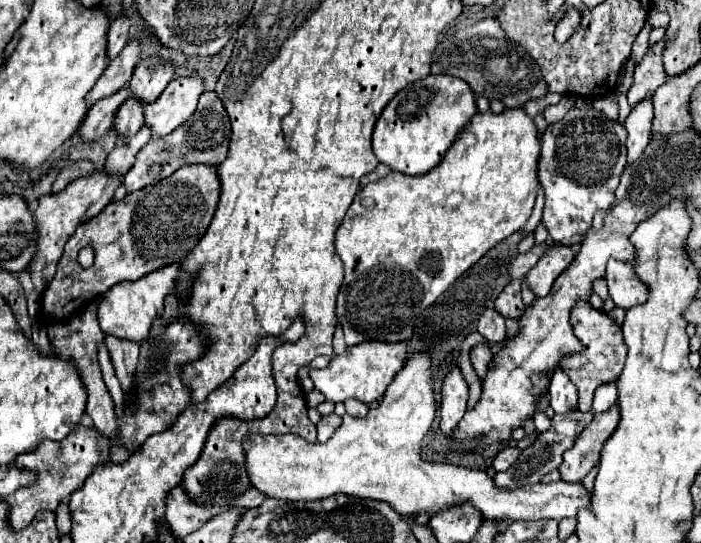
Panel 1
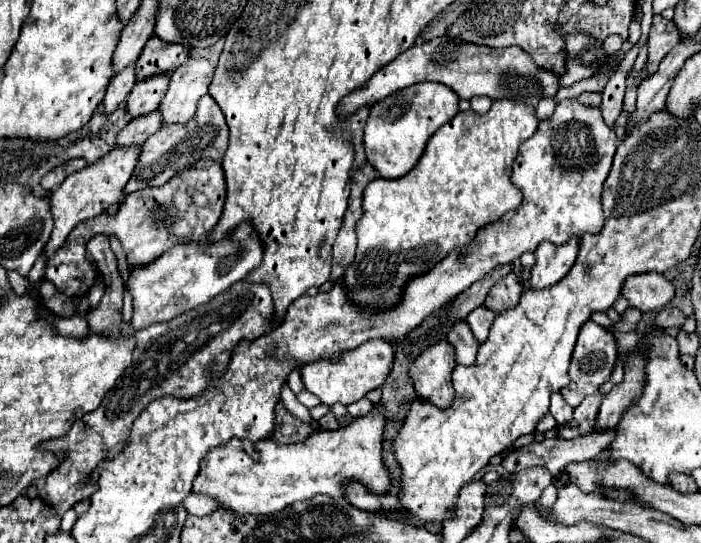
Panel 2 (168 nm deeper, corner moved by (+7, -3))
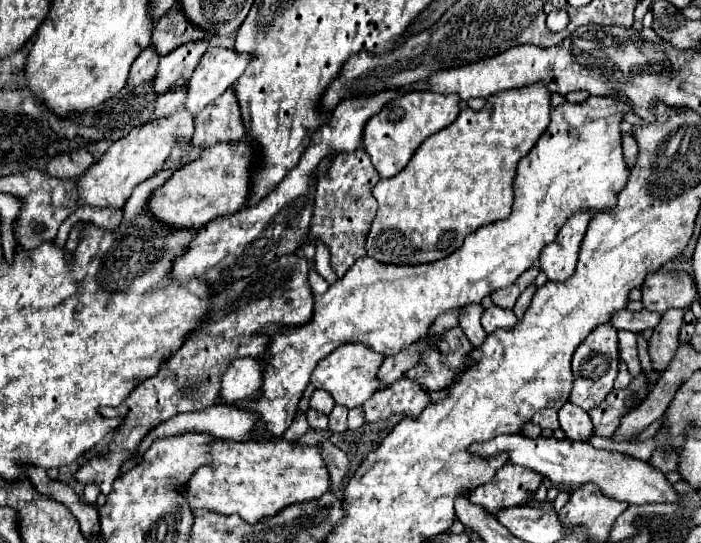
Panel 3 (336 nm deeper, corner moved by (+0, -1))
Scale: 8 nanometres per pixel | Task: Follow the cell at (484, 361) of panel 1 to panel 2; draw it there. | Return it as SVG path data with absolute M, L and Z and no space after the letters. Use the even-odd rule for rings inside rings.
M457 322L449 334L447 334L447 340L453 344L455 348L455 360L457 364L465 364L465 366L471 366L475 362L475 356L477 356L477 348L479 348L479 342L475 340L471 328L467 322Z

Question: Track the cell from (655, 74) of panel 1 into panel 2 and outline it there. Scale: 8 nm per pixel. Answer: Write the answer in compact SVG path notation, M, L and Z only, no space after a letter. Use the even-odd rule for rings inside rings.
M655 14L651 32L649 32L649 74L653 74L659 62L669 54L669 50L681 40L681 32L673 20L665 20L663 16Z

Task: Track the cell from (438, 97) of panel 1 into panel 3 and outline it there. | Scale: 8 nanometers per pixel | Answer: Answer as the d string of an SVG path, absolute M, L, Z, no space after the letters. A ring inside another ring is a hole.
M408 92L386 104L376 116L372 116L364 126L364 148L372 158L374 168L380 178L392 178L406 168L406 162L414 156L418 146L438 130L452 124L460 114L460 98L456 94L436 94L436 92Z

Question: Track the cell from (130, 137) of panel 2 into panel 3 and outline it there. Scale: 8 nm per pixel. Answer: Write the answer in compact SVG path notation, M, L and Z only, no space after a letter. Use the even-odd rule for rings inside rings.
M182 86L182 88L174 88L174 90L158 96L158 100L156 100L156 110L154 110L152 120L172 116L178 108L182 108L182 106L184 106L184 100L186 100L184 92L186 92L186 88Z

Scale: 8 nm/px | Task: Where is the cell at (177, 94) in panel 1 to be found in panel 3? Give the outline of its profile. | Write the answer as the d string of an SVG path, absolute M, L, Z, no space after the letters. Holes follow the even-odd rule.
M208 48L188 82L184 108L196 116L240 78L248 62L250 56L246 54L236 54L228 48Z

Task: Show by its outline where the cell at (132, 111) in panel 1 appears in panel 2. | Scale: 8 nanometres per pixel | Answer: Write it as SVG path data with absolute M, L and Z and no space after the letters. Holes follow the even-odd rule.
M163 72L163 74L149 76L147 80L139 80L133 86L127 100L127 110L131 112L133 118L145 112L153 112L161 104L169 86L169 78L171 78L171 72Z

